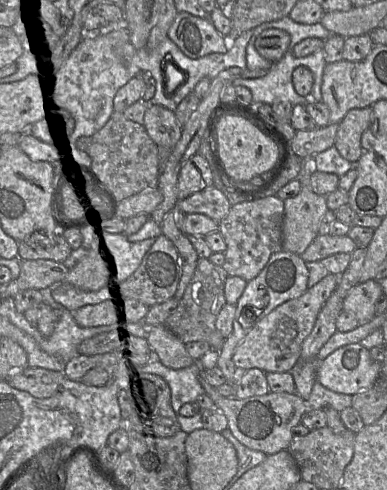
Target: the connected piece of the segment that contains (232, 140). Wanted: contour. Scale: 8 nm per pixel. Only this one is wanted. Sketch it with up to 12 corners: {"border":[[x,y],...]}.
{"border":[[238,115],[217,124],[227,173],[249,180],[278,164],[281,147]]}

